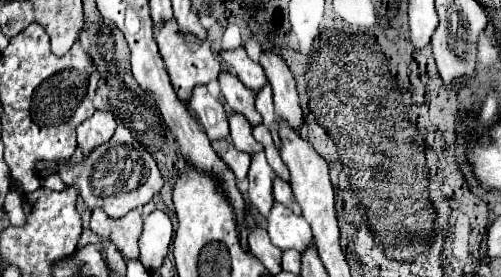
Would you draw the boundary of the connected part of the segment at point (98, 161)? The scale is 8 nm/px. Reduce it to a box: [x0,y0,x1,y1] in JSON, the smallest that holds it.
[55,124,163,218]

